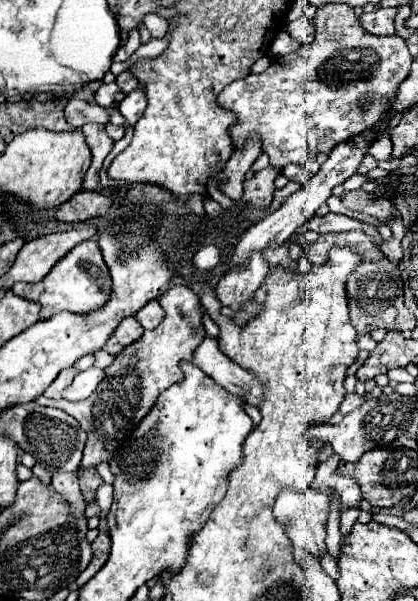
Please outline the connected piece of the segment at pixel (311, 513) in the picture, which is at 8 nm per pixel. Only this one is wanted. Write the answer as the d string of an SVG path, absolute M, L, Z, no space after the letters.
M283 488L277 496L277 502L273 506L273 516L279 524L285 526L287 538L295 546L295 560L301 562L305 554L315 554L321 556L325 552L325 524L327 524L327 514L329 514L329 502L327 496L315 490L307 492L295 492L291 488Z

